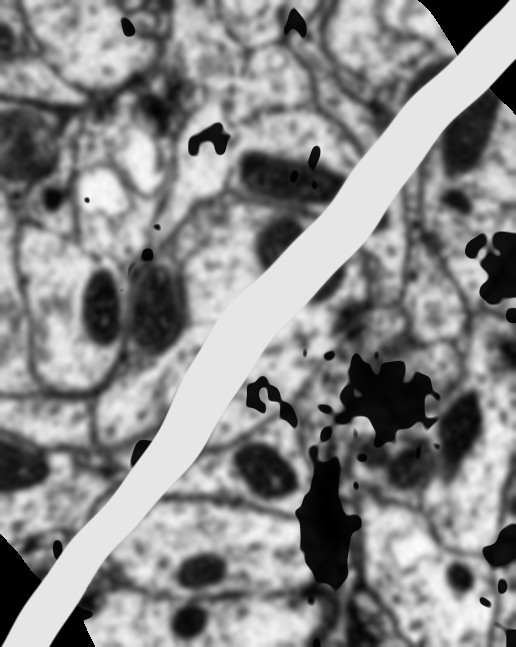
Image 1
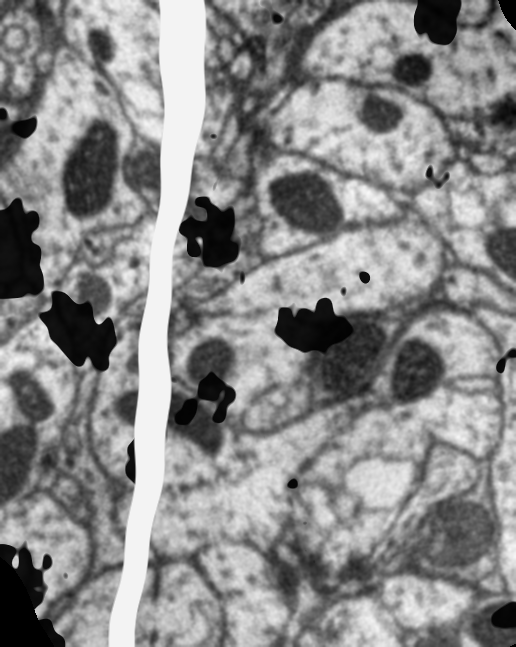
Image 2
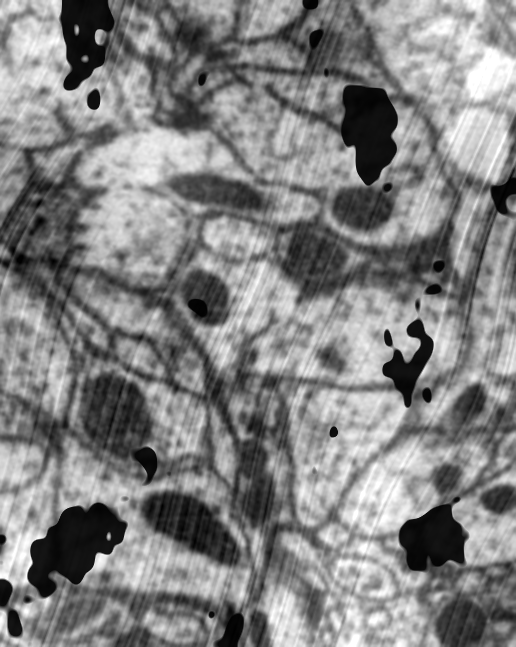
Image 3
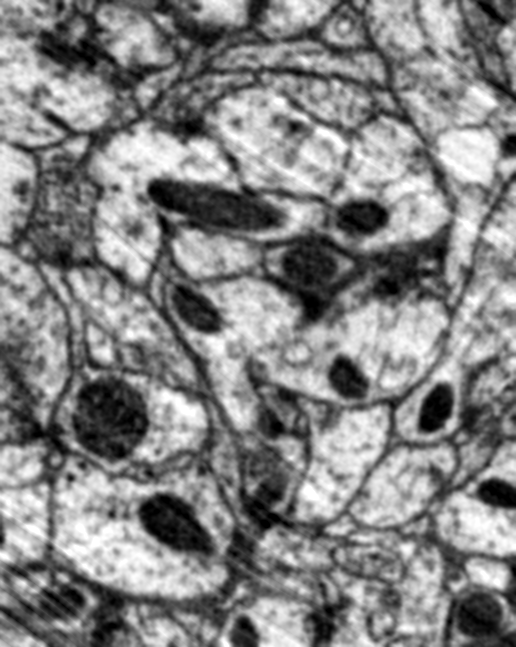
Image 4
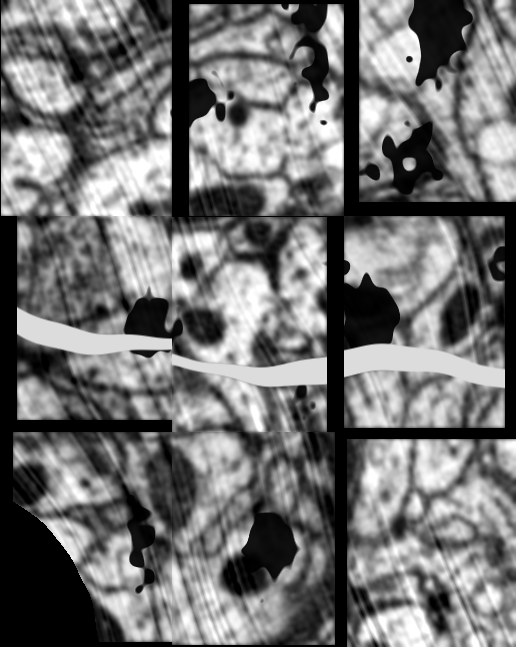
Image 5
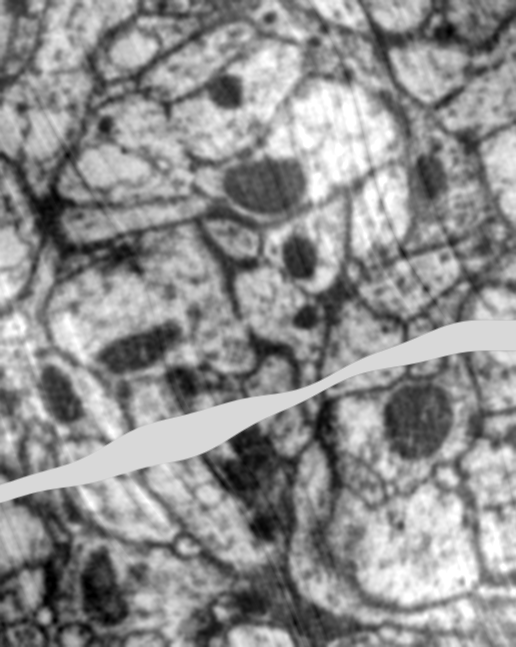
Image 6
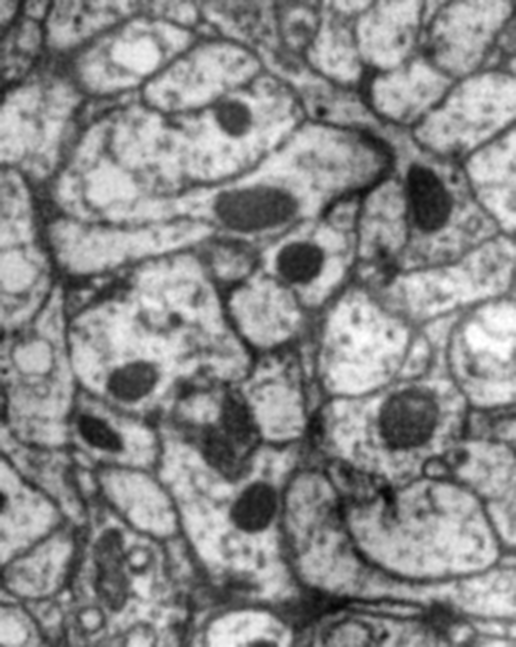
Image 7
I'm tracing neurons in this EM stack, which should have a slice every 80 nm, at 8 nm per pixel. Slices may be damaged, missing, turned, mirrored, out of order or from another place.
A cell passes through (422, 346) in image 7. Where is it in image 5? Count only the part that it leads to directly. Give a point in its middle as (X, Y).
(157, 411)

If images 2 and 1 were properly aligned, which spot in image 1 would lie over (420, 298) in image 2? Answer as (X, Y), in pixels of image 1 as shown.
(109, 385)

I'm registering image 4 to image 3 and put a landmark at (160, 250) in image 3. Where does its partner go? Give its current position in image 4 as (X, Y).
(146, 257)

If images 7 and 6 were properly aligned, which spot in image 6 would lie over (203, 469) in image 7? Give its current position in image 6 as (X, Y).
(213, 486)

